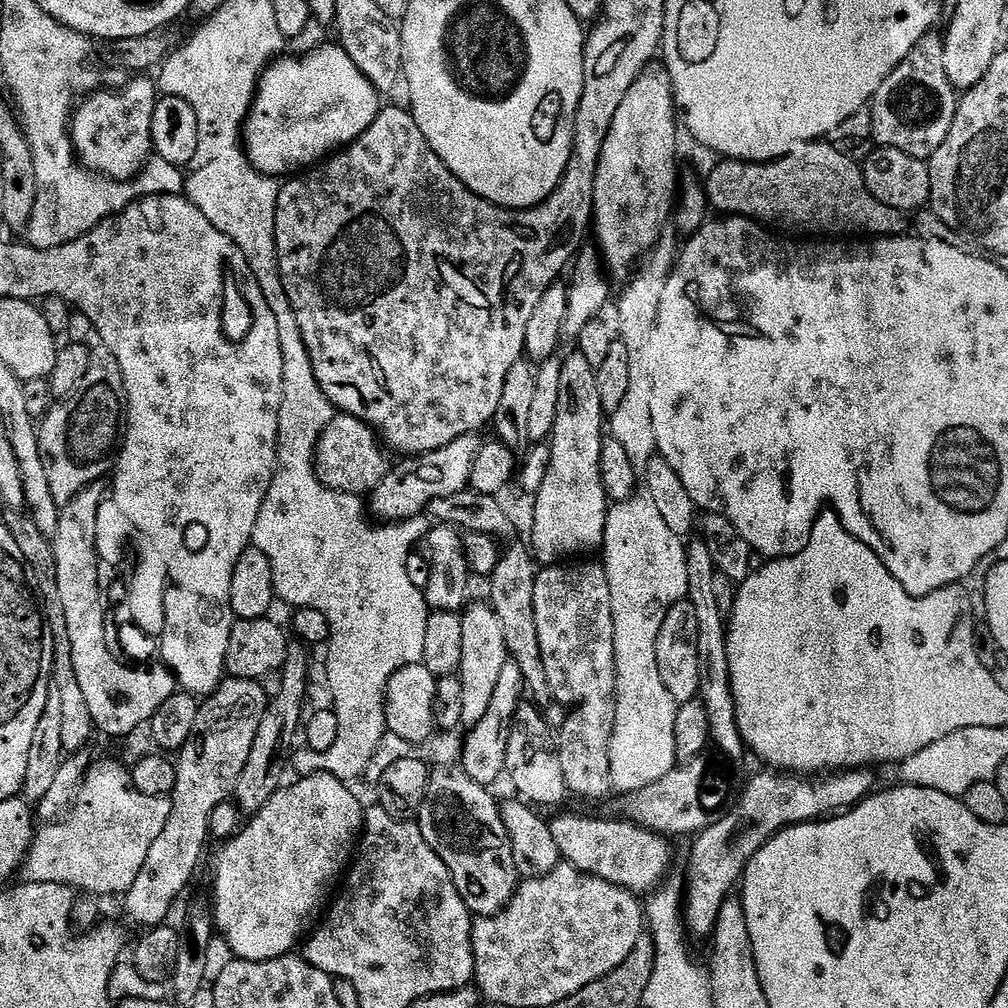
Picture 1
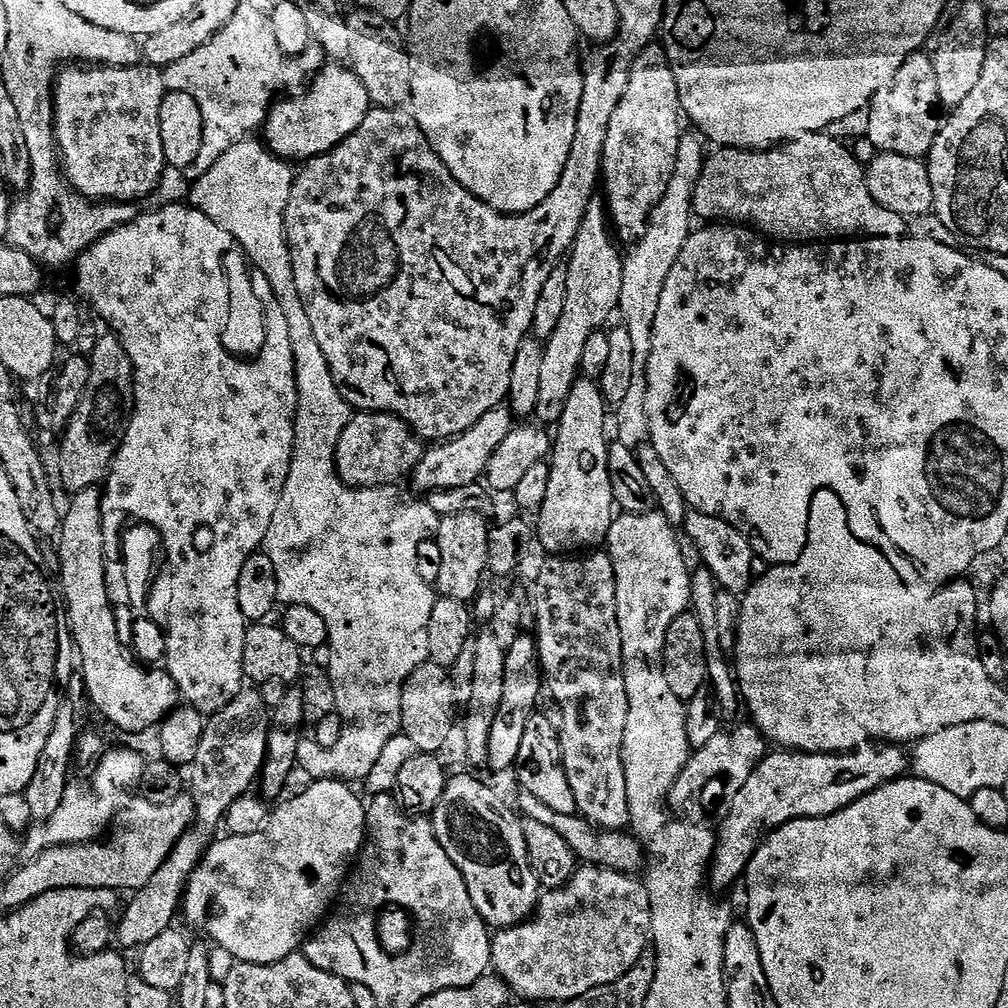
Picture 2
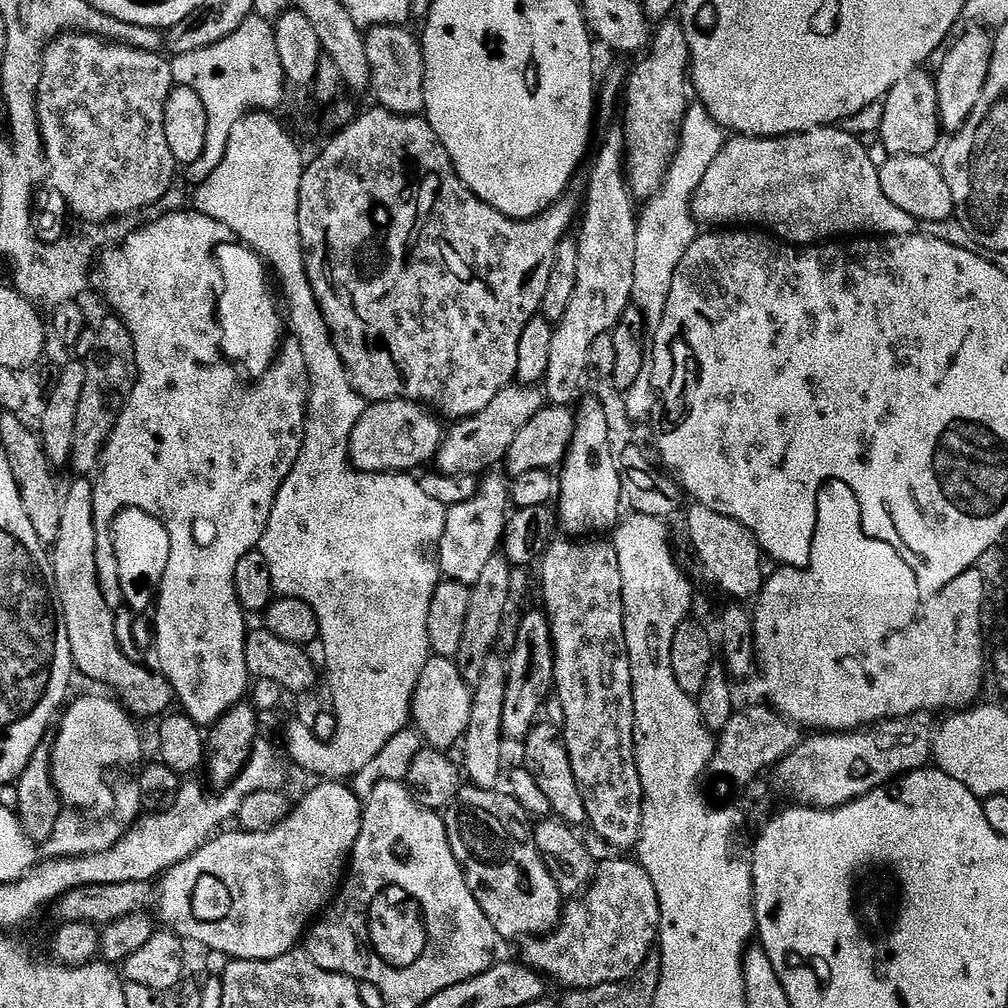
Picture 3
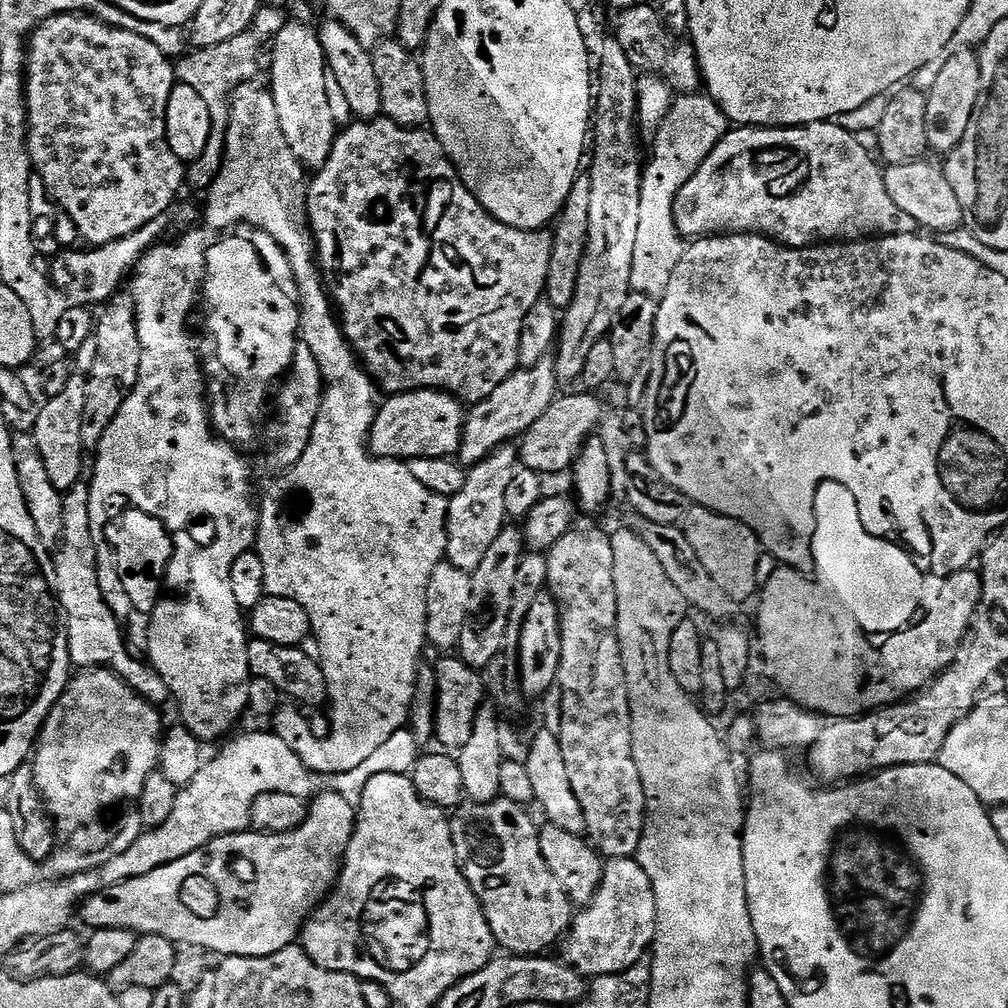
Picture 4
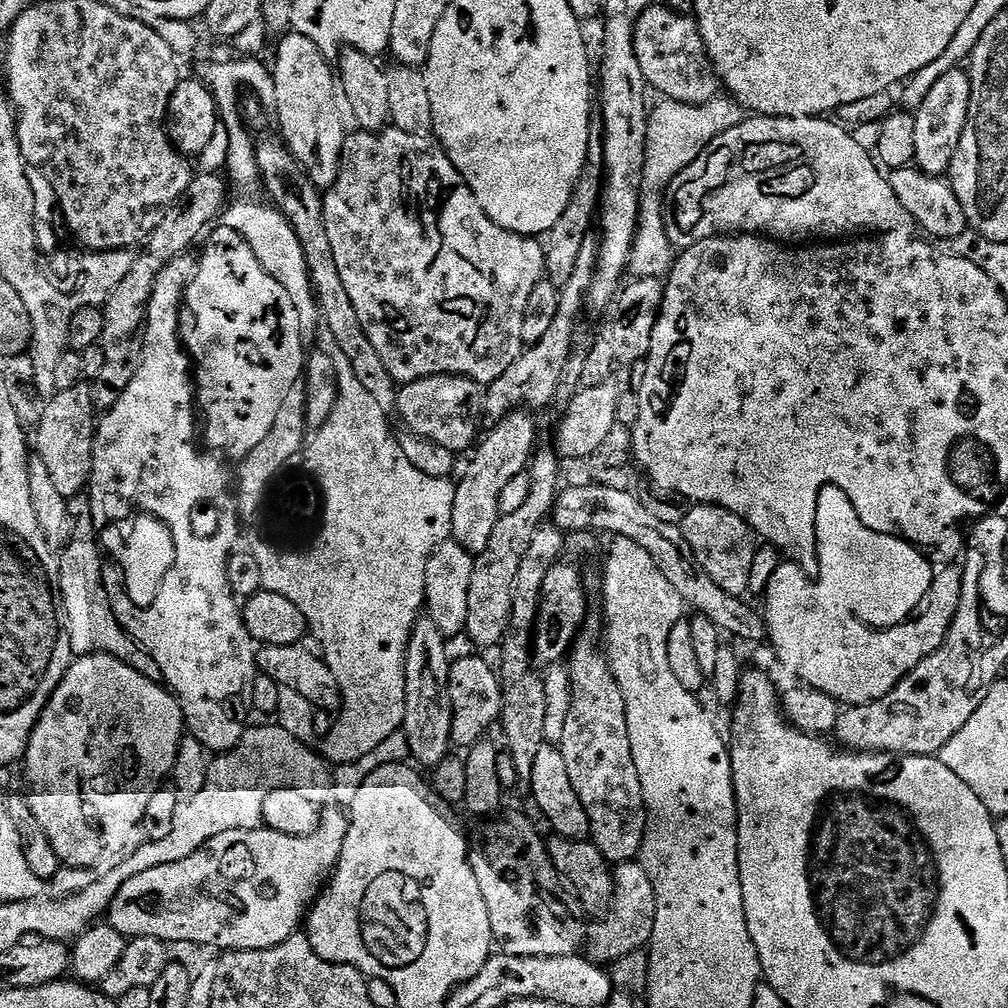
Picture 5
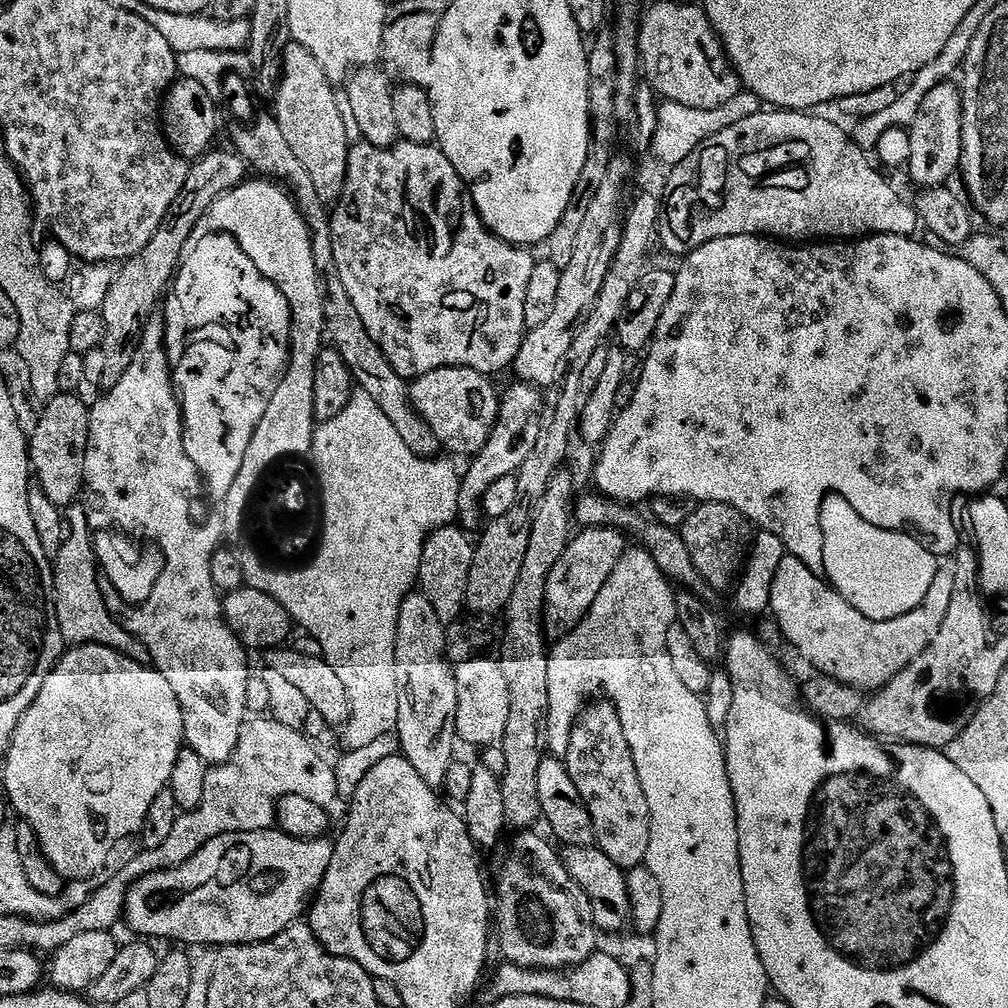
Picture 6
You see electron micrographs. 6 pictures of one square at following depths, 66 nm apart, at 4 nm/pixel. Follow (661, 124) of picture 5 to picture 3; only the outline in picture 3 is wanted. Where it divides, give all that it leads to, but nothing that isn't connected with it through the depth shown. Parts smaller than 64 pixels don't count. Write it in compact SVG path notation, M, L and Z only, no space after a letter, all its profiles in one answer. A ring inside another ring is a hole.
M691 103L678 126L678 139L672 161L668 164L668 172L664 175L660 189L643 205L644 210L642 208L638 216L634 242L632 304L643 316L645 325L659 324L666 310L678 262L682 262L686 250L698 235L698 224L691 211L692 195L696 193L706 170L710 168L710 162L720 153L725 143L725 129L716 123L702 104Z

